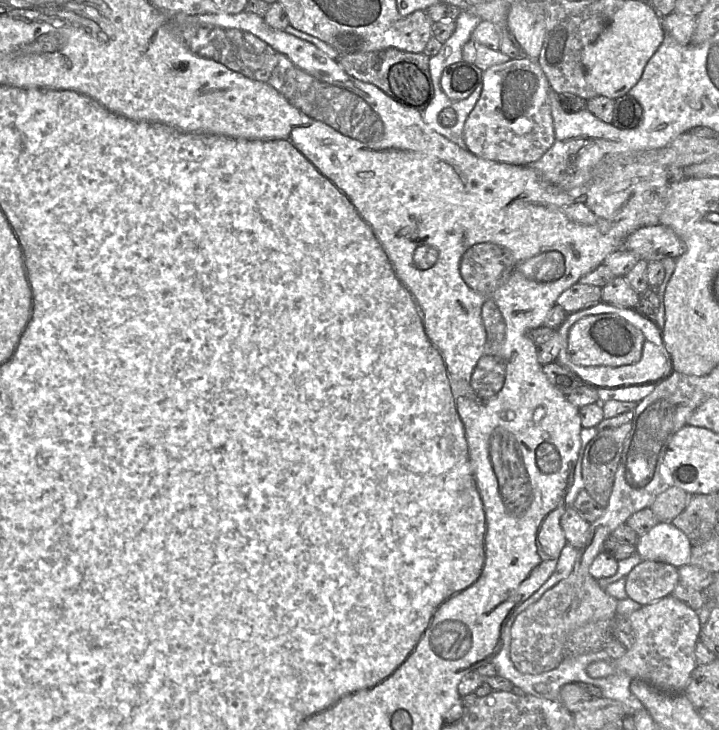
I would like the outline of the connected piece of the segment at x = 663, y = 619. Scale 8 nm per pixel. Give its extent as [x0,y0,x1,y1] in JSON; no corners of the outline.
[586,595,701,694]

